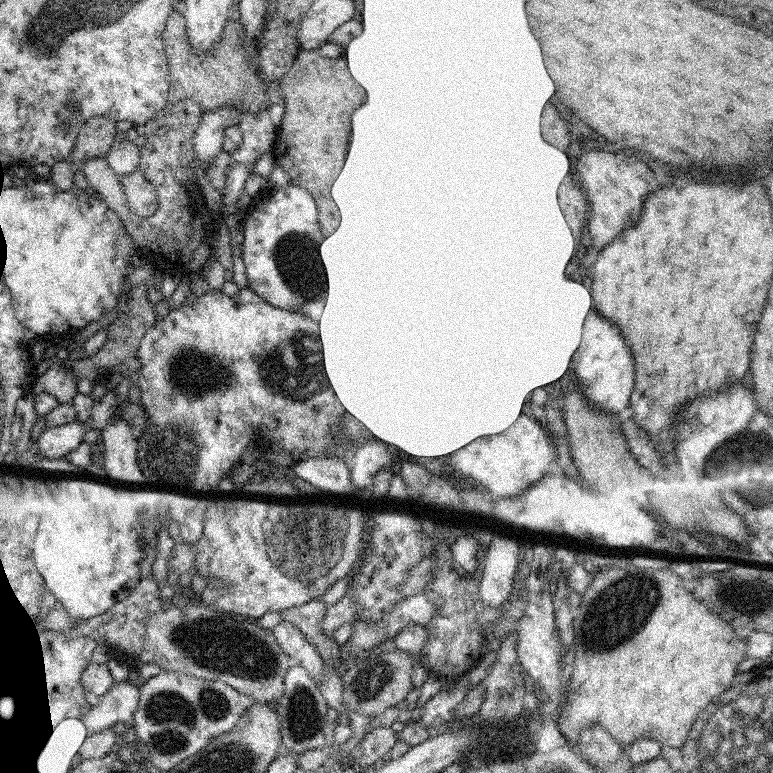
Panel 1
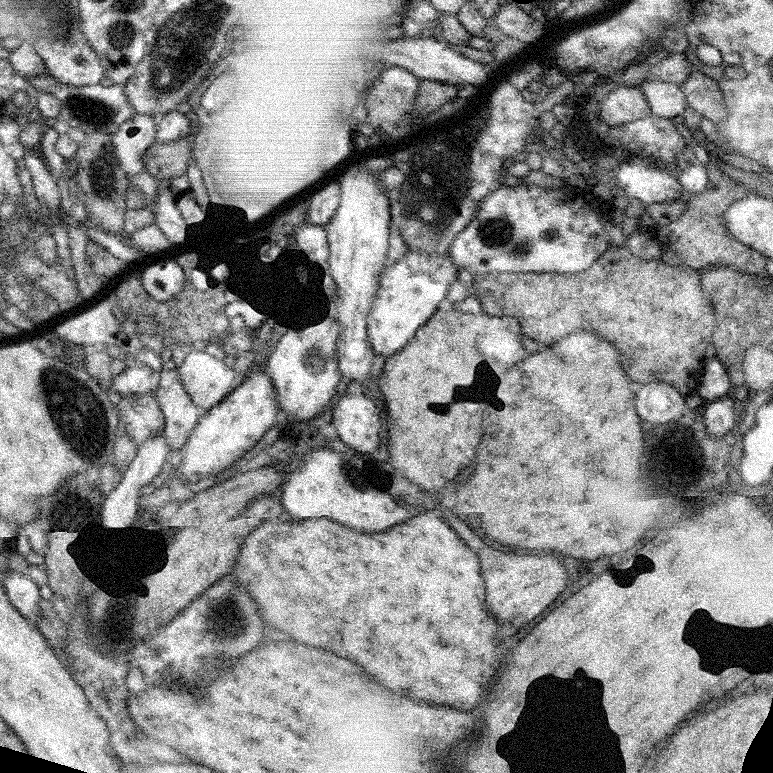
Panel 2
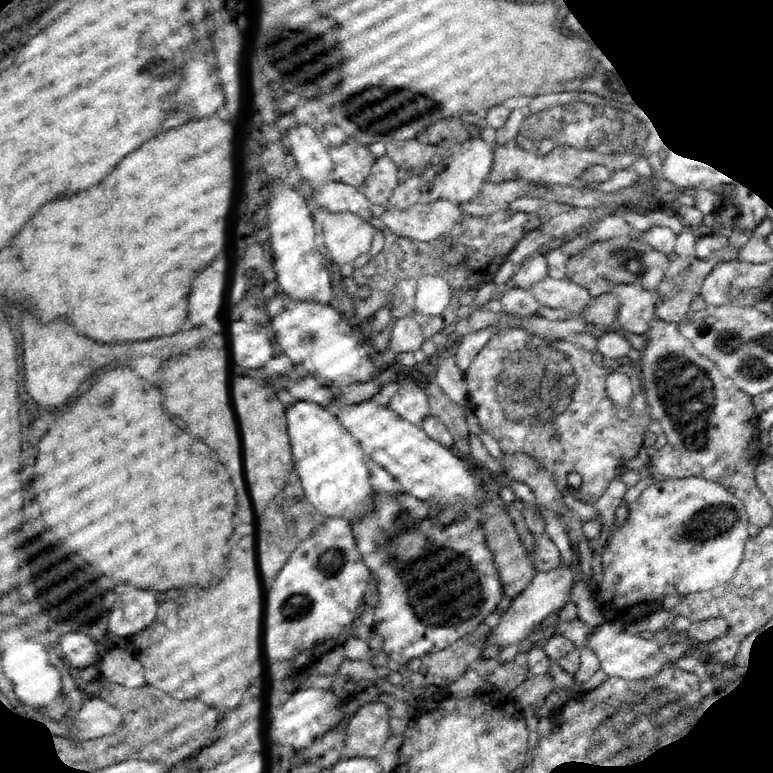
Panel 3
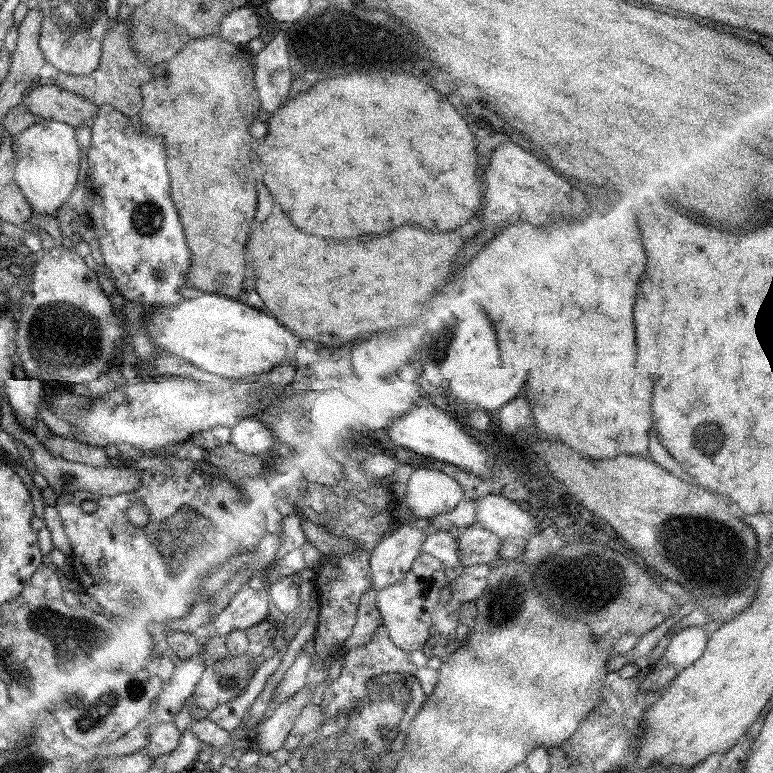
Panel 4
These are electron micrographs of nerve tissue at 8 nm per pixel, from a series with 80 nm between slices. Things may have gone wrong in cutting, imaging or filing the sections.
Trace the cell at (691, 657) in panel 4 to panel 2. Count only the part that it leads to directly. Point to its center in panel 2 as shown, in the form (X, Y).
(22, 593)

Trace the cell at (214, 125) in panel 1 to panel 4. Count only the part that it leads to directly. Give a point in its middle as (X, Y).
(48, 168)

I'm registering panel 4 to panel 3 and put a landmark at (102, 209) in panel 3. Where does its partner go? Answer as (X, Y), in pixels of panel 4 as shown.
(612, 300)

